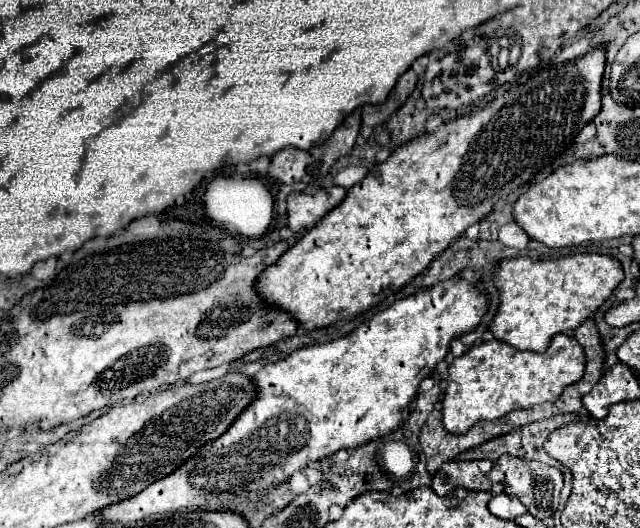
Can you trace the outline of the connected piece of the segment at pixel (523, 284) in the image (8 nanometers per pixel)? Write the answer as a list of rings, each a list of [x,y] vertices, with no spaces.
[[[570,254],[558,260],[510,258],[500,260],[492,270],[500,306],[488,326],[496,340],[516,350],[544,352],[554,334],[574,330],[614,292],[624,272],[616,258],[606,254]]]

